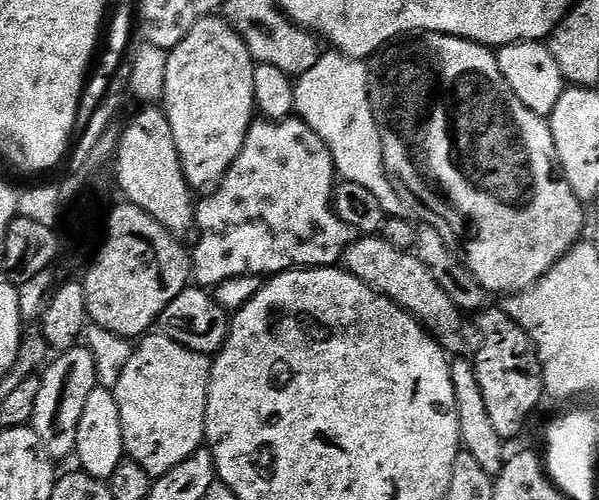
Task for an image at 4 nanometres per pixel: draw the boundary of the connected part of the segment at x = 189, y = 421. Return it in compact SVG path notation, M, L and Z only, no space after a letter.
M150 332L131 349L130 357L113 386L114 399L120 408L122 448L125 457L140 464L151 479L167 474L176 464L188 460L203 449L206 440L206 400L210 387L211 359L205 354L189 350L161 332Z

